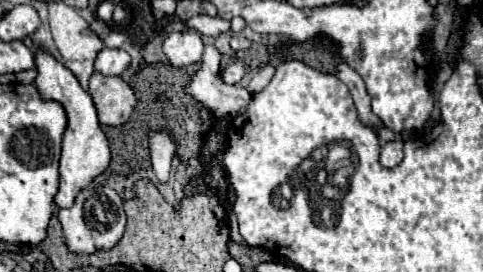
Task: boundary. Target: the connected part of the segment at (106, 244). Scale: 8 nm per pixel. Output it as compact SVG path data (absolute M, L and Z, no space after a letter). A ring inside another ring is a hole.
M98 185L96 189L92 189L92 187L84 189L76 197L76 201L70 209L58 211L58 219L64 229L66 247L68 247L68 251L72 251L76 255L90 255L100 249L112 249L120 241L120 237L124 233L124 225L126 225L122 197L108 185Z

